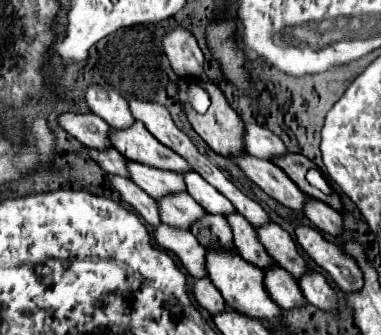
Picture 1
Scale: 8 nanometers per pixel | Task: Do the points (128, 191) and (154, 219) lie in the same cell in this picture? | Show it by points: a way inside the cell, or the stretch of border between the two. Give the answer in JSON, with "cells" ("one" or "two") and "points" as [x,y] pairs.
{"cells":"one","points":[[149,216]]}

